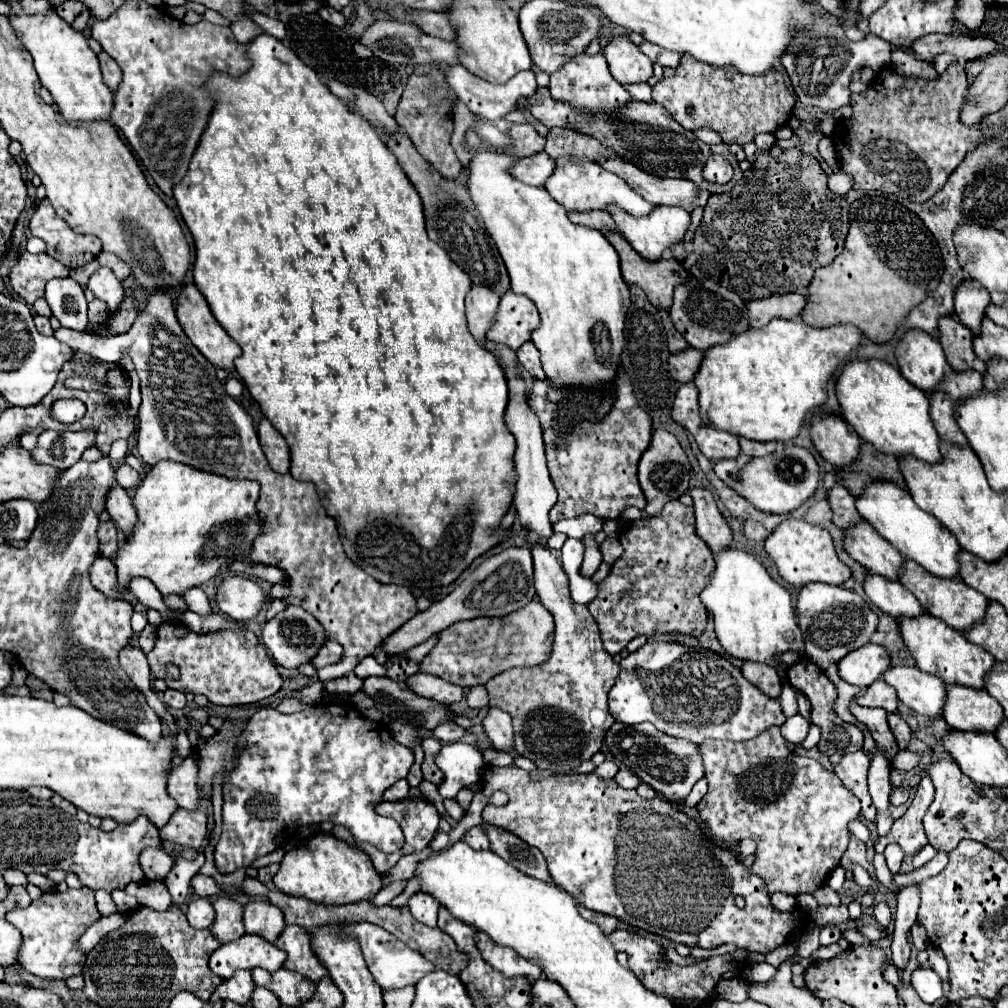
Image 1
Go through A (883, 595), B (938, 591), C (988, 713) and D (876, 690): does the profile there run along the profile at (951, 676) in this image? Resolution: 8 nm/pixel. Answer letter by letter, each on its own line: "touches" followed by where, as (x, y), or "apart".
A: touches (910, 617)
B: touches (943, 621)
C: touches (964, 685)
D: apart

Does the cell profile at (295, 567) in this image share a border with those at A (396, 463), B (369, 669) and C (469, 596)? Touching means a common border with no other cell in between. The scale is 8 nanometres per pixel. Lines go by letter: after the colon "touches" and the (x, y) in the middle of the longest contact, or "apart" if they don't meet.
A: touches (339, 536)
B: touches (362, 659)
C: touches (397, 628)

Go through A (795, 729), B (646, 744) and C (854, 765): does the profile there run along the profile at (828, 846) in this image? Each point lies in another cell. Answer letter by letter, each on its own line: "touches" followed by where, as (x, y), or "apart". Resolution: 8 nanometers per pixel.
A: touches (782, 735)
B: touches (702, 761)
C: touches (850, 790)

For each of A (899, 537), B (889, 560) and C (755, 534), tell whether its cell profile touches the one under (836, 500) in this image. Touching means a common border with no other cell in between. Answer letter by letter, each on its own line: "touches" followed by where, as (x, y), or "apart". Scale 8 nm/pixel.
A: touches (856, 508)
B: touches (853, 523)
C: apart

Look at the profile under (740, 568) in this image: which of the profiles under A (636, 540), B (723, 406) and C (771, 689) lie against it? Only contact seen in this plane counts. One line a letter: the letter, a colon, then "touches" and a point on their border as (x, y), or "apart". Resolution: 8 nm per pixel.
A: touches (707, 585)
B: apart
C: touches (764, 663)

